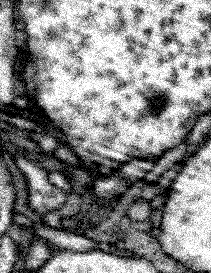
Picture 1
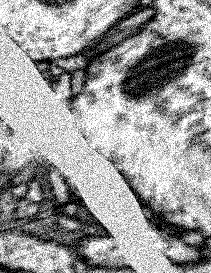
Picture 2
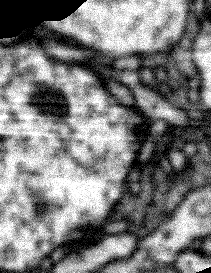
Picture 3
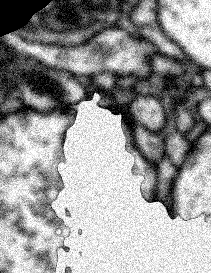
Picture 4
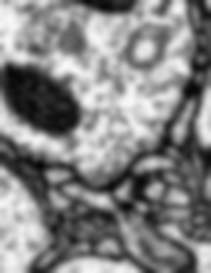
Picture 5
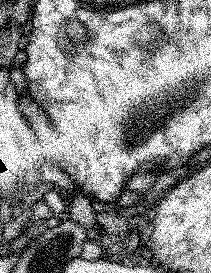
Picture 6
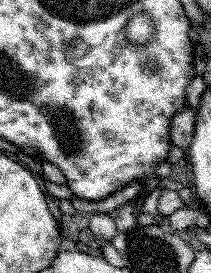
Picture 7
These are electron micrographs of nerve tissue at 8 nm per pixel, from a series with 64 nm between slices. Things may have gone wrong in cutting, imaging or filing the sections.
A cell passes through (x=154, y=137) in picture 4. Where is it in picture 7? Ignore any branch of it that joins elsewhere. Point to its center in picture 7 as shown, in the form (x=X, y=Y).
(x=53, y=173)

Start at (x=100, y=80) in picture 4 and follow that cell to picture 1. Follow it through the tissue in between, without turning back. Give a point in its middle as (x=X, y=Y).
(x=58, y=178)

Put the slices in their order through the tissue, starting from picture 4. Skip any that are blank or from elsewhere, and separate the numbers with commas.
4, 1, 3, 2, 5, 6, 7

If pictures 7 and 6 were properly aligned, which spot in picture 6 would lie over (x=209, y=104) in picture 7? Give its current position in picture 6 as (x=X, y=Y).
(x=2, y=100)

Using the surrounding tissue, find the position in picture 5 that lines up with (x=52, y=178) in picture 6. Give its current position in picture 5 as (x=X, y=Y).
(x=161, y=169)

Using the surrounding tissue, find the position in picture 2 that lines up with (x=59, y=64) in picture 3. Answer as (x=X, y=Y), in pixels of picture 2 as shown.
(x=145, y=34)

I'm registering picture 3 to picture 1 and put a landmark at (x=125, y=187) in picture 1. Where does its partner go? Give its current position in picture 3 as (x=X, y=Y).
(x=141, y=98)

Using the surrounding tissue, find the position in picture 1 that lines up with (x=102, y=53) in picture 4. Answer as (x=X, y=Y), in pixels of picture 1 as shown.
(x=38, y=188)

